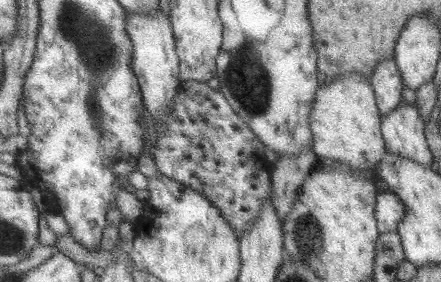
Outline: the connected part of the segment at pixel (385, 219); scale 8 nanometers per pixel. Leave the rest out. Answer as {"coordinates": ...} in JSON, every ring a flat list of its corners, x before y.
{"coordinates":[[390,190,378,191,375,217,380,233,397,232,398,225,405,215,405,204]]}

